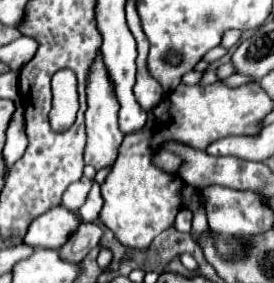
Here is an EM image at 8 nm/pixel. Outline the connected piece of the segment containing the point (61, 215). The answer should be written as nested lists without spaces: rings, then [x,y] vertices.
[[[57,206],[31,222],[23,238],[23,244],[31,248],[57,250],[67,242],[69,234],[77,230],[77,226],[79,226],[79,220],[75,218],[75,214],[63,206]]]

